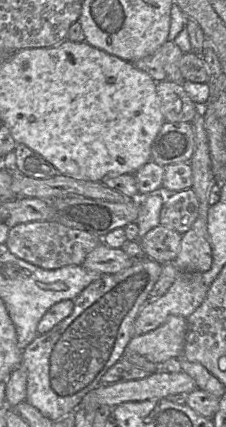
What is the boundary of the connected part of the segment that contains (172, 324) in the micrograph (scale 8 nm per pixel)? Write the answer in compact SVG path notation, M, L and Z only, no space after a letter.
M173 315L155 330L133 336L126 352L143 355L155 364L162 365L171 358L183 355L186 332L187 319Z

